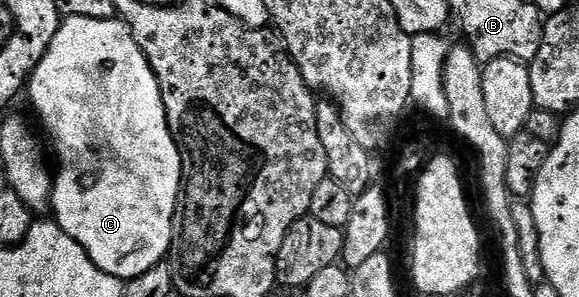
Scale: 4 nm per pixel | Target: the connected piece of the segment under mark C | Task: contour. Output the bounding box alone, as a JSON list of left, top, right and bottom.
[25,16,183,280]

